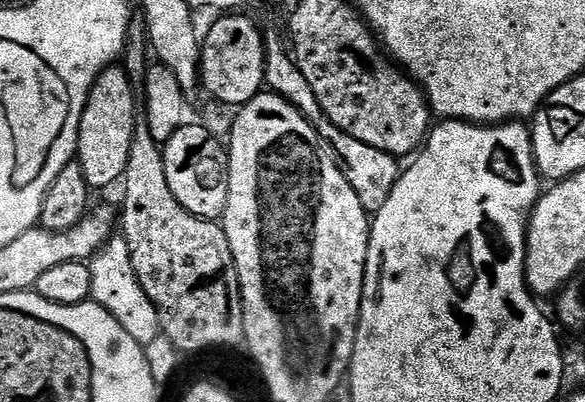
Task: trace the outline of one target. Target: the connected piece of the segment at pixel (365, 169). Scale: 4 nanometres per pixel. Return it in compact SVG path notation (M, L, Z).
M274 24L265 25L264 43L266 46L265 87L287 100L292 106L296 106L296 110L300 110L300 114L304 114L304 118L317 130L320 138L333 154L336 166L340 166L340 174L344 174L344 178L348 178L348 186L352 186L352 190L356 190L356 198L360 198L366 213L378 212L380 206L384 206L384 202L388 202L388 194L392 194L392 186L396 186L398 181L399 157L388 154L384 150L376 150L376 146L368 146L368 142L360 142L360 138L352 138L352 134L344 134L344 130L340 130L327 118L320 102L316 102L316 94L312 91L308 78L304 78L304 74L294 60L283 29L281 32Z

